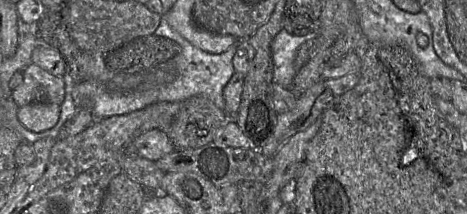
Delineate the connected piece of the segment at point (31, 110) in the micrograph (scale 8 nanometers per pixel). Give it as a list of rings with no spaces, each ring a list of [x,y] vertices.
[[[33,102],[19,107],[17,118],[27,130],[42,133],[57,125],[61,113],[60,107],[54,103]]]

